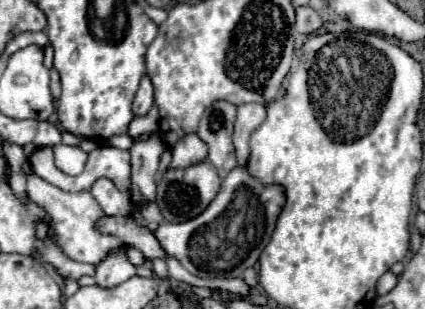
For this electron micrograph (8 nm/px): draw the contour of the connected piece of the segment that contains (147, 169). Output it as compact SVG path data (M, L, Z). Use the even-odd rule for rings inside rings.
M151 135L143 141L135 141L129 149L131 153L131 201L139 205L143 201L155 199L155 173L159 167L159 157L167 149L159 135Z

